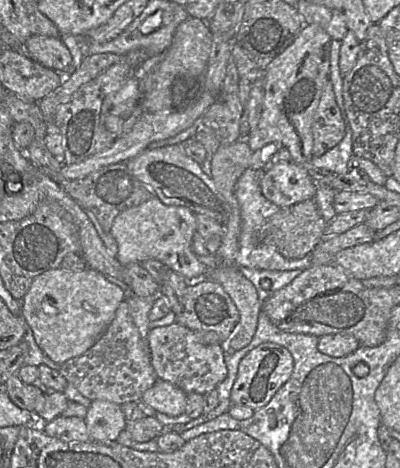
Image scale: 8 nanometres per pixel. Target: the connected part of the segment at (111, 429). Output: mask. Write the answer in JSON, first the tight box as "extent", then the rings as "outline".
{"extent":[85,400,127,443],"outline":[[[94,400],[85,421],[91,441],[99,443],[115,441],[127,426],[121,405],[106,400]]]}

